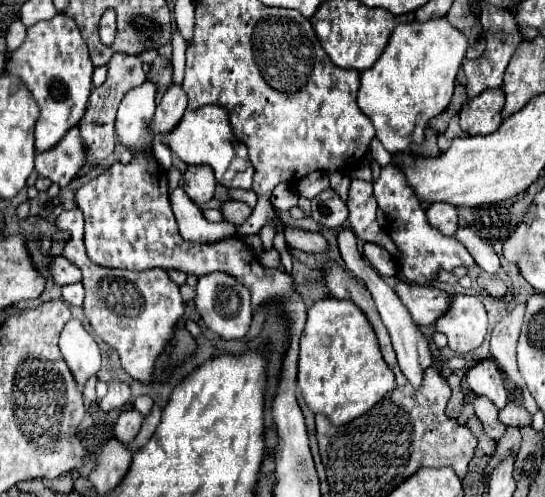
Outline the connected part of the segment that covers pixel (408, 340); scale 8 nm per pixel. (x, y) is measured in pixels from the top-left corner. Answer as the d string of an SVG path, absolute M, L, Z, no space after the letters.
M342 229L342 231L340 231L340 235L338 235L338 247L340 247L340 253L342 253L342 259L344 259L346 269L348 269L354 277L362 279L364 285L368 287L368 291L372 293L372 297L374 297L374 301L376 301L376 307L378 307L378 313L380 313L384 325L386 325L388 331L390 331L392 345L394 345L394 351L396 351L396 355L398 355L398 363L400 363L402 373L406 375L406 379L408 379L412 385L420 387L424 369L432 367L432 353L430 353L430 345L428 345L426 335L424 335L422 331L418 331L418 327L414 325L410 313L408 313L406 307L400 303L398 295L392 293L392 287L386 285L386 281L384 281L372 267L366 265L364 257L362 257L362 255L358 253L358 249L356 249L356 237L354 237L352 231L348 231L348 229Z

